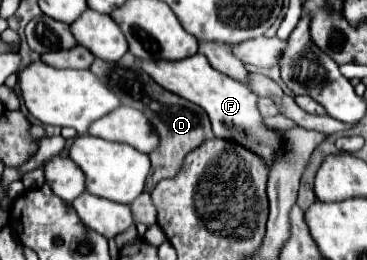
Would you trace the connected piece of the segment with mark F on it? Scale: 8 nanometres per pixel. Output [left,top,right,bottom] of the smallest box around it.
[139,53,281,165]

